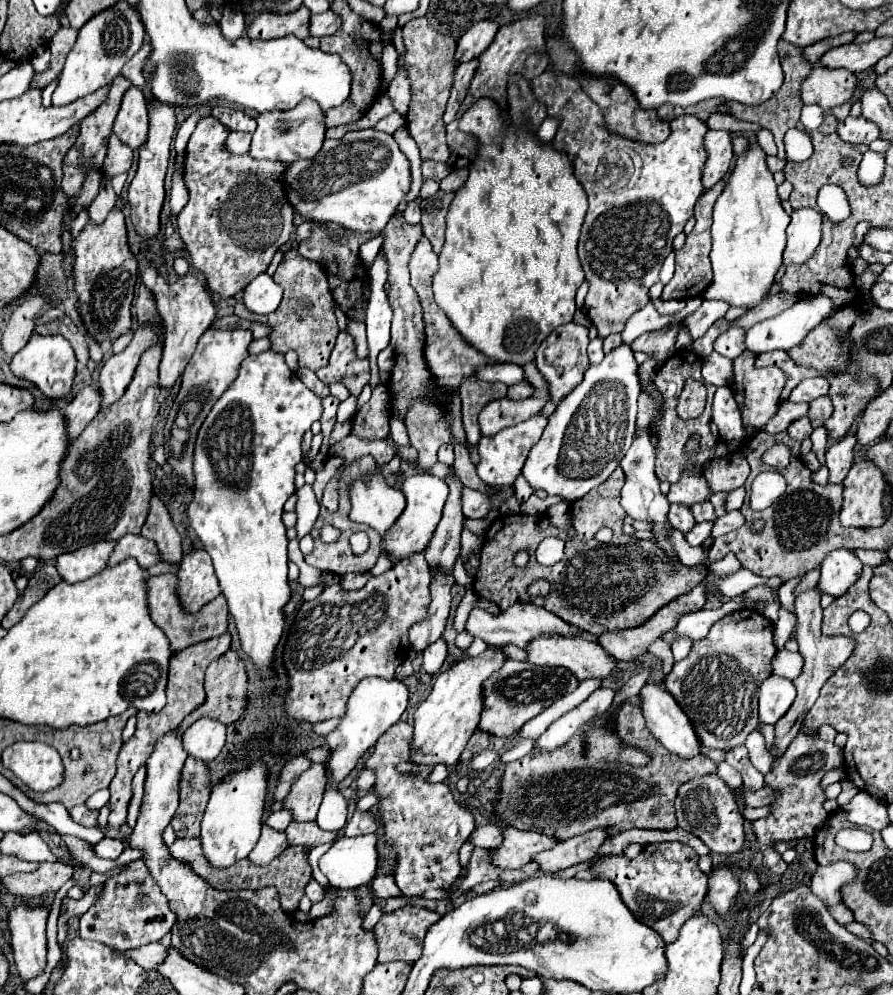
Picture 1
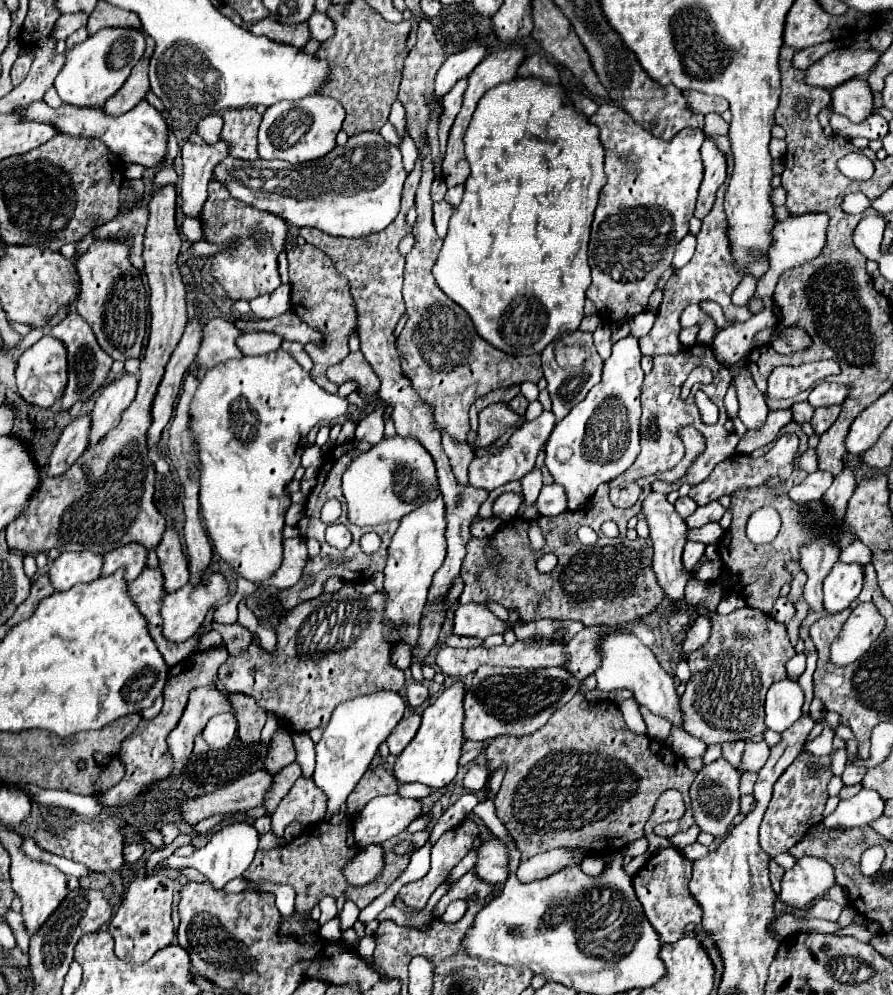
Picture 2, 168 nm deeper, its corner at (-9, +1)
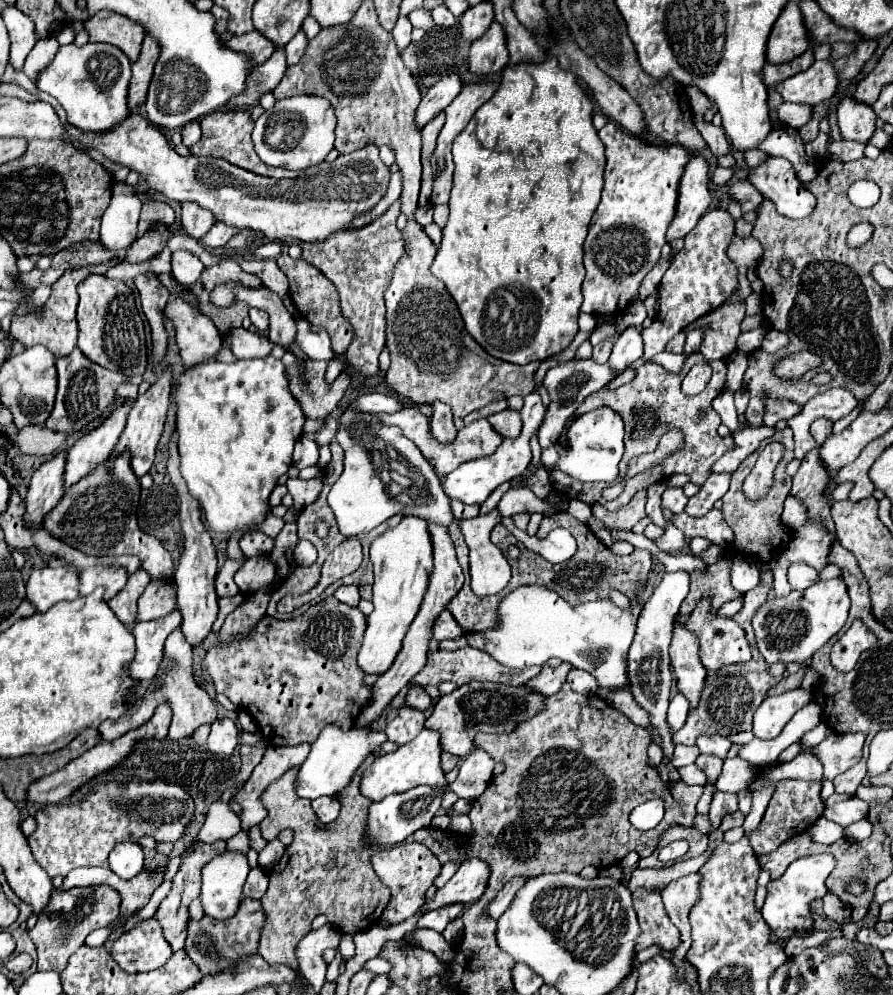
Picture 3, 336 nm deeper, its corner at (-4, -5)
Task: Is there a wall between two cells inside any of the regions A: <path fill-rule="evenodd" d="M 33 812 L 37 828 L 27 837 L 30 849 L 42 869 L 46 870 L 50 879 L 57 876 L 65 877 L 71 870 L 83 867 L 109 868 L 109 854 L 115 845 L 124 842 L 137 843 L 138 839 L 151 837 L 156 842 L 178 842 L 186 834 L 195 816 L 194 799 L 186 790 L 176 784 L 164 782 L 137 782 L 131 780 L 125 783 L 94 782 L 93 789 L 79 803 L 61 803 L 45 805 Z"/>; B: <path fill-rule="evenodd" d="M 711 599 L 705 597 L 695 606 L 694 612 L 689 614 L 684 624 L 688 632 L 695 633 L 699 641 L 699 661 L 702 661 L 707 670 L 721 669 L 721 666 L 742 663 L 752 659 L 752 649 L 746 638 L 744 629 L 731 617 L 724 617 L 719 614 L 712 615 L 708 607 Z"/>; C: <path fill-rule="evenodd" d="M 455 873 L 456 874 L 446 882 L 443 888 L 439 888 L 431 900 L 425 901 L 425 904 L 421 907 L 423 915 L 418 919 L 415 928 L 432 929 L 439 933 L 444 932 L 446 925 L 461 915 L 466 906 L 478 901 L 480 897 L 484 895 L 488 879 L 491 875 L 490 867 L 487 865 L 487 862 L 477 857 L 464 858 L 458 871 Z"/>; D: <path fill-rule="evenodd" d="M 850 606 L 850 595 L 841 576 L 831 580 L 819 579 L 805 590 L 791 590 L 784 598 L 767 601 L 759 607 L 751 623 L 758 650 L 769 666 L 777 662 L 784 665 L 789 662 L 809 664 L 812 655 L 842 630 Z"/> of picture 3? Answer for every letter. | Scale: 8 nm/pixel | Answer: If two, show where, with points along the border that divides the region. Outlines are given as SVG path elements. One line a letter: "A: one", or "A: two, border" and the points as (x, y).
A: one
B: one
C: two, border (465, 906), (460, 902), (456, 902), (423, 912)
D: one

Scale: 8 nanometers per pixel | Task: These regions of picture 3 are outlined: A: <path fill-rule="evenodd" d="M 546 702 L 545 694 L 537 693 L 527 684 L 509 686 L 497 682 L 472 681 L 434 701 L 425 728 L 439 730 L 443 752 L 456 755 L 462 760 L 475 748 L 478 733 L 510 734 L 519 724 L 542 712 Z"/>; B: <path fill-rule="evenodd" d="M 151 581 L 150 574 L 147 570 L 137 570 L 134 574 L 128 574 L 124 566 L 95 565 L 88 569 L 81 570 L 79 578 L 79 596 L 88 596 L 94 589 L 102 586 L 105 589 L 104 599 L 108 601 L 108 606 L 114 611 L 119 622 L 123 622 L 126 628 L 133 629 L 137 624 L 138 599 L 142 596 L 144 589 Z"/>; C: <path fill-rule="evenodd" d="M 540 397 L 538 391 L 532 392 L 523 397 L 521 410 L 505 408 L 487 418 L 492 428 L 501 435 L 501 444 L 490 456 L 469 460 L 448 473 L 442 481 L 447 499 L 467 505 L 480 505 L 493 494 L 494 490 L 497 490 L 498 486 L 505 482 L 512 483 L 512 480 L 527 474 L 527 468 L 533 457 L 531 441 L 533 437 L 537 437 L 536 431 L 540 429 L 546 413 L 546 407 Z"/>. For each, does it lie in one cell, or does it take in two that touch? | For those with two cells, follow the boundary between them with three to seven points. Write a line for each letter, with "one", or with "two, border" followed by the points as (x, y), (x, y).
A: one
B: two, border (129, 575), (121, 589), (108, 601)
C: two, border (519, 410), (522, 422), (520, 432), (516, 437), (502, 438)

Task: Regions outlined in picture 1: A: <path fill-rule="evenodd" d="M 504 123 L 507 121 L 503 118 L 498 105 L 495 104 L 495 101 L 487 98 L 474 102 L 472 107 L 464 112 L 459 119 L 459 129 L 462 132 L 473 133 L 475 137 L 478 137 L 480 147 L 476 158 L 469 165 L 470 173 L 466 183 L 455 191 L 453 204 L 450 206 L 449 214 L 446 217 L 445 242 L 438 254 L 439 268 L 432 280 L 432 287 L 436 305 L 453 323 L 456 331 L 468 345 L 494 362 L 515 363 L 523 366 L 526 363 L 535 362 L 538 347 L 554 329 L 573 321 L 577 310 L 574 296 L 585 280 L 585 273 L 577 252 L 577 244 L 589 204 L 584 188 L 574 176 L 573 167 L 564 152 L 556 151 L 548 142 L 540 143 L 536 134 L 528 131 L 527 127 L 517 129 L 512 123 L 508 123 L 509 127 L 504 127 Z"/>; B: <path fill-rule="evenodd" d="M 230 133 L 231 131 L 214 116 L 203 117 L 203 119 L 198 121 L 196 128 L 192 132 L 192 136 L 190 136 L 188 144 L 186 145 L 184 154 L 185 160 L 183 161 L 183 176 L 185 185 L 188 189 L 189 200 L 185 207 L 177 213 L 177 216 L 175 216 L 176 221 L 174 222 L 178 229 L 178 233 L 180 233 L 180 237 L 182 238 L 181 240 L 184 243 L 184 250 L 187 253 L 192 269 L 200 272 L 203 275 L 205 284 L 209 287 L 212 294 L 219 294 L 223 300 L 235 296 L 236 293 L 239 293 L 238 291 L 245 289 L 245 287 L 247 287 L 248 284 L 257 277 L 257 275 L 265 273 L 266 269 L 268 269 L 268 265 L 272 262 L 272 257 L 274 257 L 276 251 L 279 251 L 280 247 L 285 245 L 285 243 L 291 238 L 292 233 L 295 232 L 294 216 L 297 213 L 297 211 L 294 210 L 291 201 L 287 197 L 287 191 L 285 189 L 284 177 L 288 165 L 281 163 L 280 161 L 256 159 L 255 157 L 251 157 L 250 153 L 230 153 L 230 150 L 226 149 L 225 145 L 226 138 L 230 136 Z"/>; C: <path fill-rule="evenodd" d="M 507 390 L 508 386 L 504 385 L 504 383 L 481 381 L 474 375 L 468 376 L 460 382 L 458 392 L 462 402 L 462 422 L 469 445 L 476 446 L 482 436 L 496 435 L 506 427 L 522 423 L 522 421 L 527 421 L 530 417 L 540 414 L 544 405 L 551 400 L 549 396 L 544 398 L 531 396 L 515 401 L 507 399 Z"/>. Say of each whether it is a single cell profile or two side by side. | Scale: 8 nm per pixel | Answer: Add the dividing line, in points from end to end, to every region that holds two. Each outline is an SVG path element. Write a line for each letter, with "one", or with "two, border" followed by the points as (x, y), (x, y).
A: one
B: one
C: two, border (506, 398), (492, 399), (479, 411), (477, 421), (479, 430), (483, 435)

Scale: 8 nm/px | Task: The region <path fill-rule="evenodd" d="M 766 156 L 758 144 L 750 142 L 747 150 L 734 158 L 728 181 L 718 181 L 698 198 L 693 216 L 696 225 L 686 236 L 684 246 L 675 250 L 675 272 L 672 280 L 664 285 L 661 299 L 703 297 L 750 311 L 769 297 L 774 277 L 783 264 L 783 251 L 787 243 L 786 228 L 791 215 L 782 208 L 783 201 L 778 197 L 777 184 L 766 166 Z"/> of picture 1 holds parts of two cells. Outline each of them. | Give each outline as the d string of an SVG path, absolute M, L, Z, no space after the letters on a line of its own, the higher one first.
M750 142L747 150L734 158L730 178L713 208L709 254L713 278L702 297L726 302L729 307L744 307L746 311L769 297L774 277L783 264L786 228L791 221L791 215L782 208L766 156L758 144Z
M723 180L715 183L710 189L705 190L703 195L698 198L694 209L694 219L696 225L694 229L686 236L684 246L675 250L675 272L661 293L661 299L664 300L686 300L691 297L702 297L706 292L707 286L713 278L713 269L709 258L711 250L711 226L713 223L713 208L719 195L724 191L726 182Z

